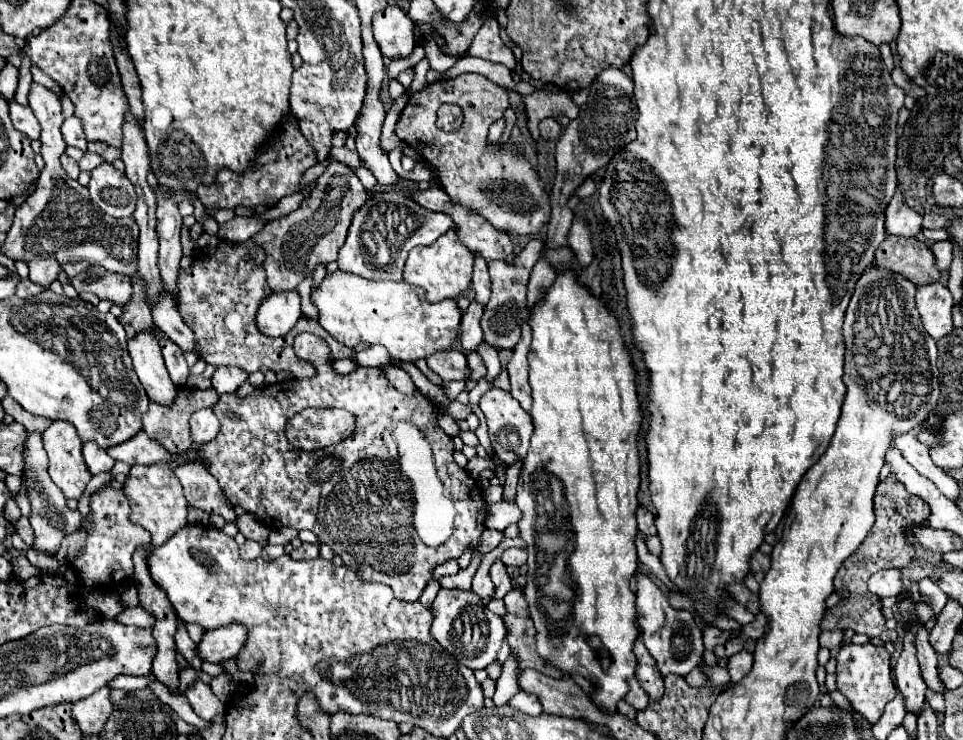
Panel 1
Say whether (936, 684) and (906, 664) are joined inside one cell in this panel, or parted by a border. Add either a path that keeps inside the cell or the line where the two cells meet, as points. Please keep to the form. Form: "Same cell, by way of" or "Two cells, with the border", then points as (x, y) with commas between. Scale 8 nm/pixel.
Two cells, with the border (916, 633), (917, 659), (919, 662), (921, 675), (923, 676), (925, 685), (927, 686), (928, 690)

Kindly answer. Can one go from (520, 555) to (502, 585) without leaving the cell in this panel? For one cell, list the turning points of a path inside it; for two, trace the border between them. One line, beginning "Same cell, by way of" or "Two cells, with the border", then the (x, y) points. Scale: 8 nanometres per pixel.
Two cells, with the border (502, 557), (503, 563), (505, 563), (505, 565), (510, 570)

